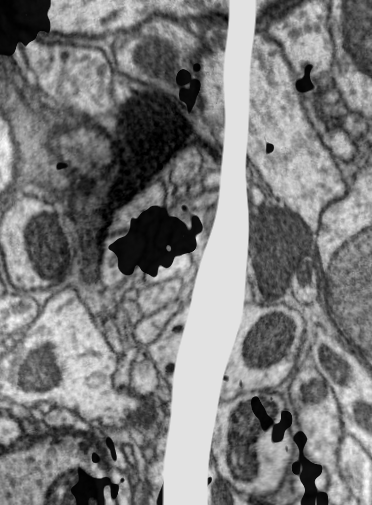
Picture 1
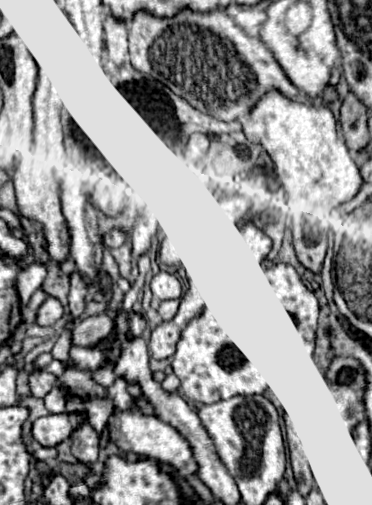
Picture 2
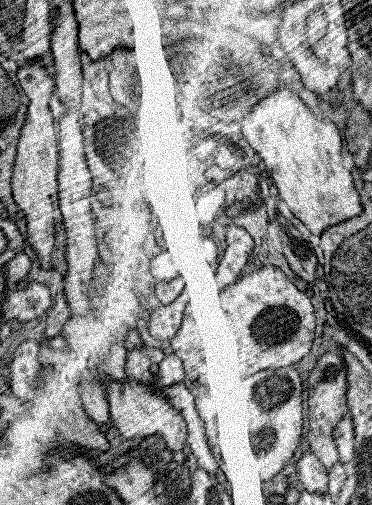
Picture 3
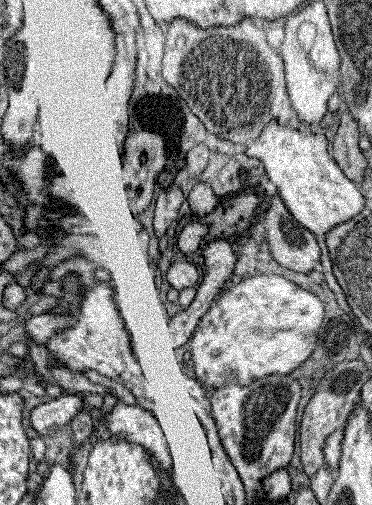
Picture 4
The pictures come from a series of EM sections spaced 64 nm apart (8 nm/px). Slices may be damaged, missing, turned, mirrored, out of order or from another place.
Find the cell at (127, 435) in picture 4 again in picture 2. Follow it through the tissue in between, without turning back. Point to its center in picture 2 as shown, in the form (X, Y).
(131, 432)

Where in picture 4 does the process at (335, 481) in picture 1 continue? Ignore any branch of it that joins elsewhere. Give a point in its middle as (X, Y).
(333, 403)

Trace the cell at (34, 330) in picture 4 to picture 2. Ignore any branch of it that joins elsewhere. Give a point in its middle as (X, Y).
(91, 330)

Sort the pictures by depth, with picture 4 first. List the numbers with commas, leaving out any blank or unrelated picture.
4, 2, 3, 1

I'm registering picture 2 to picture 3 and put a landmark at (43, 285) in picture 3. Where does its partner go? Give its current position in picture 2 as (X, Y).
(54, 298)

